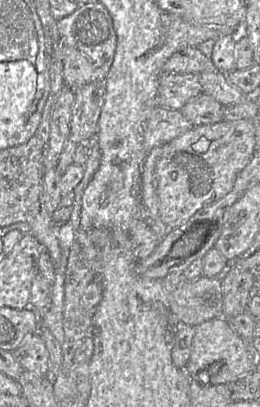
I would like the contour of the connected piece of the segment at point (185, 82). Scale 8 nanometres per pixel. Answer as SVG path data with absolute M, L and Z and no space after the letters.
M162 73L159 78L157 105L179 110L190 99L203 93L199 74Z

